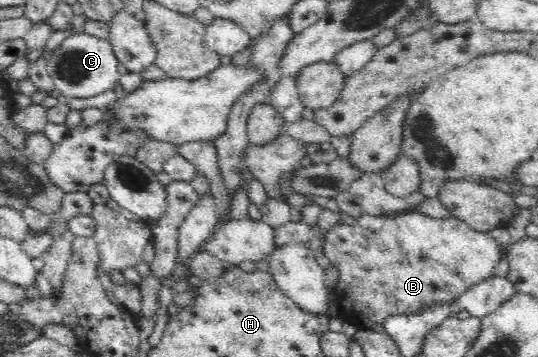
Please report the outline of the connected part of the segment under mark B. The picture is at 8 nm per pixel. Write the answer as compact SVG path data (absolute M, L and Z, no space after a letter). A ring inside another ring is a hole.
M416 212L385 217L384 226L379 231L340 222L322 232L319 227L312 228L301 220L290 220L273 231L278 247L290 243L309 244L313 238L323 238L323 254L338 269L338 280L331 290L331 298L339 308L338 316L358 329L384 325L386 318L391 316L416 314L436 304L454 302L469 288L494 276L494 269L505 253L505 248L492 236L475 231L459 218L432 218Z

